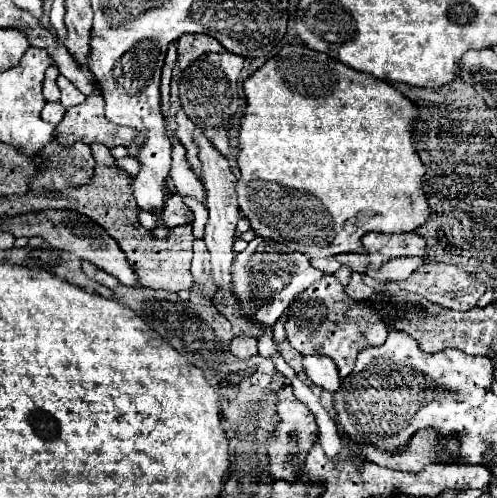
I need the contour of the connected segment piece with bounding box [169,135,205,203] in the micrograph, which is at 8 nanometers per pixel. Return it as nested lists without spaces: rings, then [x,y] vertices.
[[[171,137],[173,141],[173,161],[171,161],[171,181],[177,189],[179,195],[191,195],[197,201],[205,203],[205,189],[203,185],[197,181],[197,177],[193,175],[193,171],[189,171],[189,163],[185,163],[185,149],[181,147],[181,143],[177,143],[177,137]]]

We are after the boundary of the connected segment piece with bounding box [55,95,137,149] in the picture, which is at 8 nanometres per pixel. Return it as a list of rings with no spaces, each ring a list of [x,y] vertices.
[[[89,95],[85,103],[67,109],[63,121],[55,127],[55,141],[61,147],[82,141],[89,145],[103,143],[113,149],[117,145],[131,145],[135,135],[135,127],[115,125],[105,117],[105,99],[101,95]]]

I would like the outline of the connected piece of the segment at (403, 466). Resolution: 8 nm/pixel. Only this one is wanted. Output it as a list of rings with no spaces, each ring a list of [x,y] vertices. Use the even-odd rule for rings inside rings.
[[[425,427],[419,429],[403,449],[389,453],[383,449],[377,449],[371,443],[353,443],[353,439],[349,439],[349,435],[341,435],[343,443],[347,449],[353,449],[357,453],[363,453],[365,459],[387,467],[387,469],[399,469],[399,471],[409,471],[409,473],[419,473],[421,467],[427,467],[431,463],[437,463],[439,457],[437,453],[433,453],[433,447],[445,447],[449,449],[453,455],[459,453],[461,441],[455,435],[449,437],[441,437],[437,435],[435,427]]]

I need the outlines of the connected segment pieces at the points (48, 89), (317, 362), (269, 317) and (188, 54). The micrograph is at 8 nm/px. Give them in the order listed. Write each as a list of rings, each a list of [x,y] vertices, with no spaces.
[[[51,65],[51,67],[47,69],[47,73],[45,73],[43,97],[45,97],[47,101],[59,101],[59,87],[57,87],[57,83],[55,83],[57,75],[59,75],[59,71],[57,71],[57,67],[53,67],[53,65]]]
[[[307,355],[303,357],[303,369],[309,381],[319,385],[321,389],[335,393],[339,389],[339,371],[335,363],[325,355]]]
[[[255,237],[249,241],[247,249],[237,255],[237,259],[231,265],[233,275],[233,293],[241,299],[247,315],[253,319],[273,325],[295,301],[299,293],[303,293],[309,285],[313,285],[317,279],[325,277],[323,271],[315,269],[305,253],[299,251],[279,251],[279,243],[263,237]]]
[[[187,33],[181,35],[177,41],[177,49],[179,49],[179,67],[187,69],[191,63],[195,63],[201,55],[209,53],[209,51],[225,51],[225,47],[221,47],[221,43],[205,33]]]

